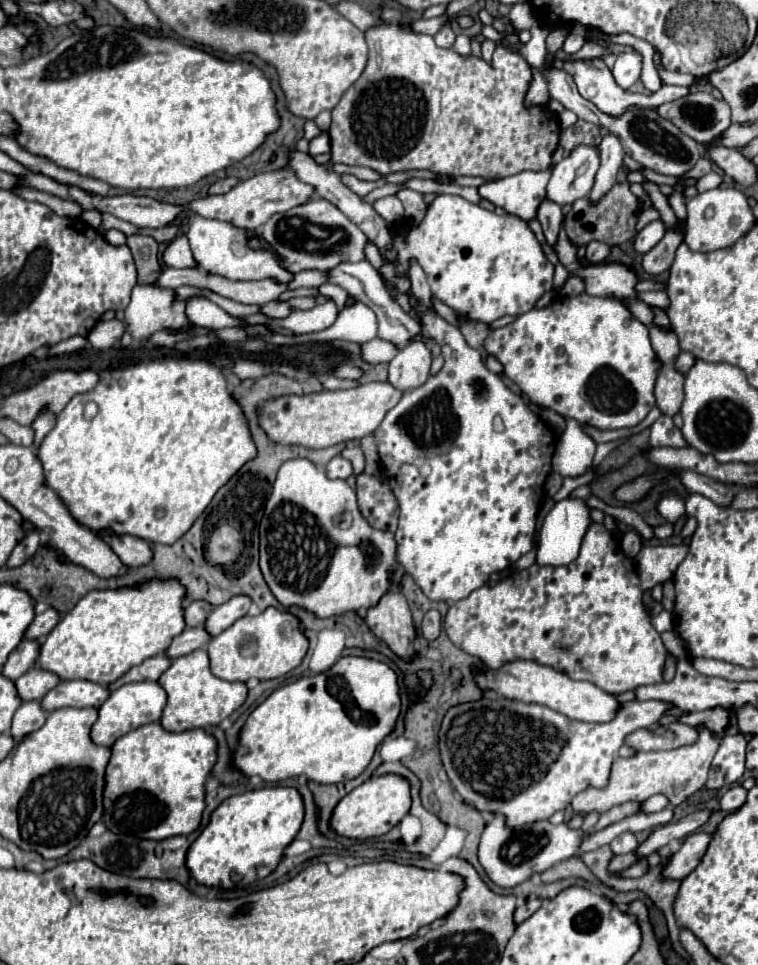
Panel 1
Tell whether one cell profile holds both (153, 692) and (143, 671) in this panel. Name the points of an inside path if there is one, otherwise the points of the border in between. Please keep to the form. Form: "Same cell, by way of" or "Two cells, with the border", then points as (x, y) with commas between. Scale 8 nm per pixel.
Two cells, with the border (111, 691), (115, 690), (116, 688), (119, 688), (120, 686), (122, 686), (122, 684), (129, 684), (130, 682), (158, 681)

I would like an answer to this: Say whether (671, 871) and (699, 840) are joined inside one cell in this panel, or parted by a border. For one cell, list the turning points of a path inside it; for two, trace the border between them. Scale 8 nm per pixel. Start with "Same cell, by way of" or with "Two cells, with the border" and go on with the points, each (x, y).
Same cell, by way of (685, 854)

